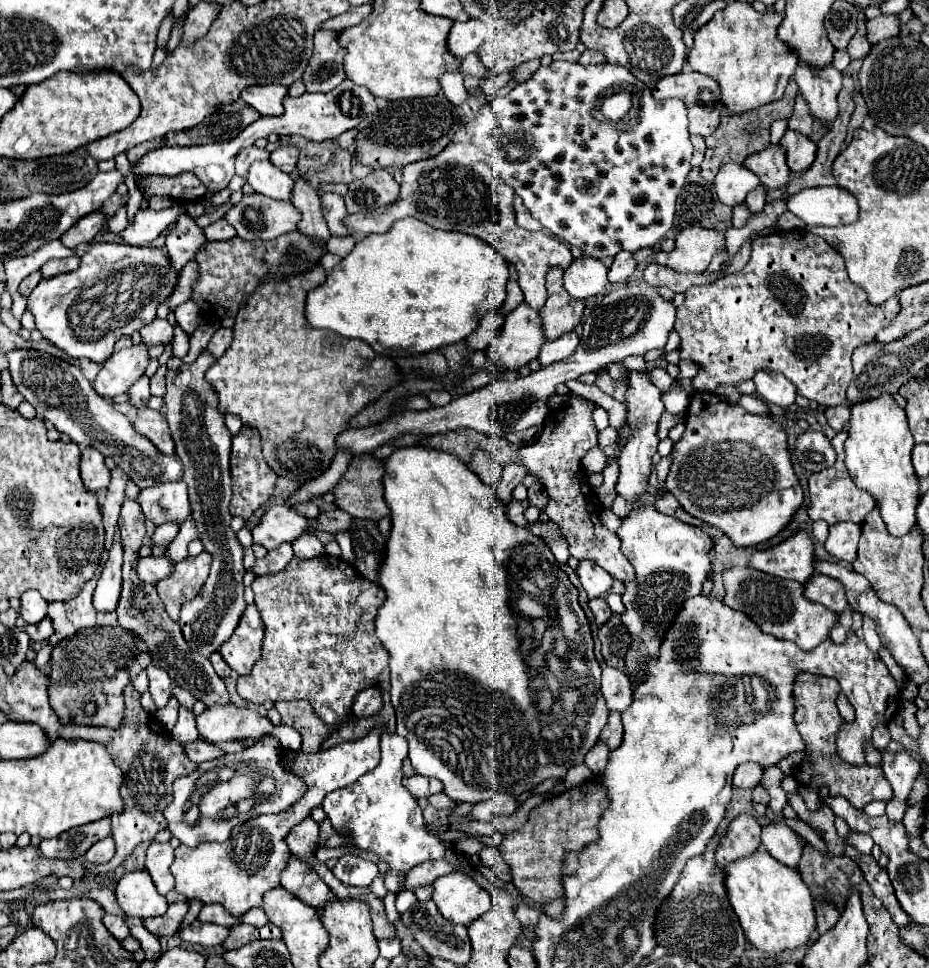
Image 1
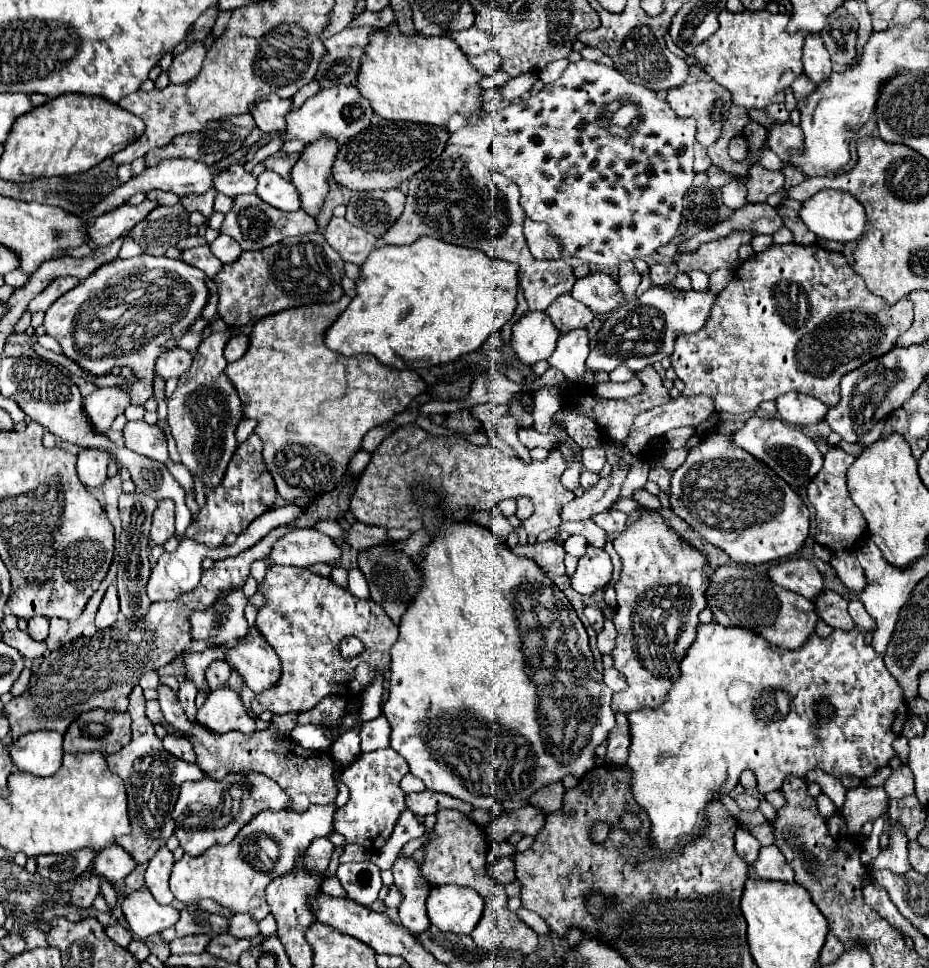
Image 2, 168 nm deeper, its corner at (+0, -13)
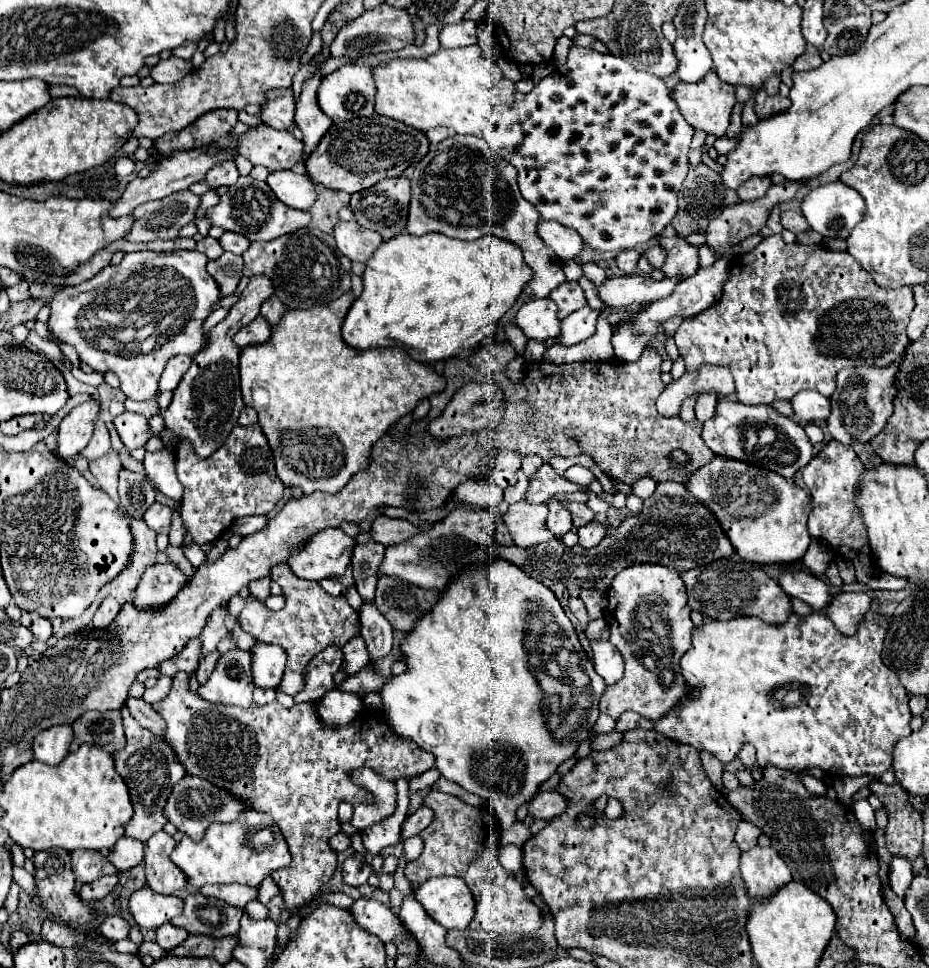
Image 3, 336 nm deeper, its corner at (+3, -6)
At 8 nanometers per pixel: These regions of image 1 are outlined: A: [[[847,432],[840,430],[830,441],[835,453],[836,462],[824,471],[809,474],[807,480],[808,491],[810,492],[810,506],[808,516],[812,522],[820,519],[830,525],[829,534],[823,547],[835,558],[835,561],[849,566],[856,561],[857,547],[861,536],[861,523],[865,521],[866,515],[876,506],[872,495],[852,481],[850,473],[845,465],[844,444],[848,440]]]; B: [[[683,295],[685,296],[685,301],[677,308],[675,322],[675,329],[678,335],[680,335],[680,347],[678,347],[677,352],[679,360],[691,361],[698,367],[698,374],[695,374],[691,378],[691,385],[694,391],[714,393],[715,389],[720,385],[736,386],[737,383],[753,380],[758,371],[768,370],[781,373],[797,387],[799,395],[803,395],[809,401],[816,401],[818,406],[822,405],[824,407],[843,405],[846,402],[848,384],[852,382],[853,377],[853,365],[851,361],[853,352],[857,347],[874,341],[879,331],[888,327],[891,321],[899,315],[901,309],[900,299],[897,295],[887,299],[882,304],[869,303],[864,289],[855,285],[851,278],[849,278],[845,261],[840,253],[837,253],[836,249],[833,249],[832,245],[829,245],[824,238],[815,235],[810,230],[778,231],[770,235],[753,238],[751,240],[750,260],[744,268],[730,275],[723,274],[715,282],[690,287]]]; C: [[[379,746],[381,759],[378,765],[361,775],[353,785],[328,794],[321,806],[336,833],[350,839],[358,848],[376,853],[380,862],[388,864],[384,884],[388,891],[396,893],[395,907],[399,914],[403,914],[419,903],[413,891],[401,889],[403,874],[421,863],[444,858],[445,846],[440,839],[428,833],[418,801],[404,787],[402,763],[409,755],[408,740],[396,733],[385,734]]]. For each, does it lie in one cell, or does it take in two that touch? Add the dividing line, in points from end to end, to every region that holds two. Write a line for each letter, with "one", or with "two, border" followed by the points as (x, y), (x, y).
A: two, border (860, 524), (853, 521), (841, 521), (830, 526)
B: one
C: one

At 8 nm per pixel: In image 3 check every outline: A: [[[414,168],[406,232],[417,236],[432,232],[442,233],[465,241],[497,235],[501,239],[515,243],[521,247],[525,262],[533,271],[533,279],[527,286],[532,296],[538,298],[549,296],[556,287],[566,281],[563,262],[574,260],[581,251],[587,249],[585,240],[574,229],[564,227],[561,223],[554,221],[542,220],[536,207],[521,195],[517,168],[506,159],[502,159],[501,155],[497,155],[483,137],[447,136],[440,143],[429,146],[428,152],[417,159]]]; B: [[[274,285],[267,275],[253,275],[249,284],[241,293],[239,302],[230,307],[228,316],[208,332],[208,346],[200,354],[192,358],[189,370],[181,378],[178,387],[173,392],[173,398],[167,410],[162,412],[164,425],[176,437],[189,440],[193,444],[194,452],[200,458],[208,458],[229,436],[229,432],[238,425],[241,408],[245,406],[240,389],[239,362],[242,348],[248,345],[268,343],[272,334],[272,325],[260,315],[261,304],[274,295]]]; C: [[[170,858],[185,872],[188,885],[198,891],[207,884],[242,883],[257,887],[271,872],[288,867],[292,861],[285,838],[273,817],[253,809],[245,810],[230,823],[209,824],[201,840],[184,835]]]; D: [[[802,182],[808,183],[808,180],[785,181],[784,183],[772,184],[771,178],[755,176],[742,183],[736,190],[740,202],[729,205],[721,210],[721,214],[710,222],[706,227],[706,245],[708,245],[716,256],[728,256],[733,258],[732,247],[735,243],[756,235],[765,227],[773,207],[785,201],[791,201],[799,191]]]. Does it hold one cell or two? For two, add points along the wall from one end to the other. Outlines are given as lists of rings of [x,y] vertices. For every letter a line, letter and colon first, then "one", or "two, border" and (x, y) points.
A: two, border (542, 220), (537, 224), (537, 233), (563, 261)
B: two, border (259, 313), (233, 336), (232, 339), (241, 348)
C: one
D: two, border (772, 184), (763, 197), (740, 201)

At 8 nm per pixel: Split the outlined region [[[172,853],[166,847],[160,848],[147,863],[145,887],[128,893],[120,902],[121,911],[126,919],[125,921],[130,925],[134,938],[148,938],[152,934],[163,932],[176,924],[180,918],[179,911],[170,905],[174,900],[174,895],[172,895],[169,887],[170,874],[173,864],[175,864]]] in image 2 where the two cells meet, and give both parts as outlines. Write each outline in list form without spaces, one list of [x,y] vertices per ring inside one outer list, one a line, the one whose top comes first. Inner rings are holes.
[[[163,847],[148,861],[145,873],[145,887],[158,904],[170,905],[174,895],[170,891],[169,879],[175,864],[173,852]]]
[[[146,887],[128,893],[120,904],[125,921],[137,939],[163,932],[180,918],[178,910],[172,905],[158,904]]]

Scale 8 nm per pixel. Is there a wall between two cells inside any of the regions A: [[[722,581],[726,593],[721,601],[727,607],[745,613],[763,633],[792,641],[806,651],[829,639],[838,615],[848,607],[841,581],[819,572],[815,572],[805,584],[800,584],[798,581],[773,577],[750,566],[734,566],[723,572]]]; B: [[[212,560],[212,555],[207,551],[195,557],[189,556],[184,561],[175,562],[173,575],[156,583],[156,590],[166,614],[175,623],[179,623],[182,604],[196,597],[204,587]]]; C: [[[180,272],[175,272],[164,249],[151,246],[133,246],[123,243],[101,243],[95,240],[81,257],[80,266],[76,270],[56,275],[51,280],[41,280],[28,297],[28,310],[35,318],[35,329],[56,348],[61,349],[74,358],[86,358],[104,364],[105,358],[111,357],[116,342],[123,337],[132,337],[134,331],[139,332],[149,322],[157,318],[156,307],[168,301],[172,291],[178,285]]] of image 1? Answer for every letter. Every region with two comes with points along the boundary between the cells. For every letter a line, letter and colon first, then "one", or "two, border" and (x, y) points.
A: two, border (803, 584), (803, 592), (807, 598), (823, 604), (838, 614)
B: one
C: one

